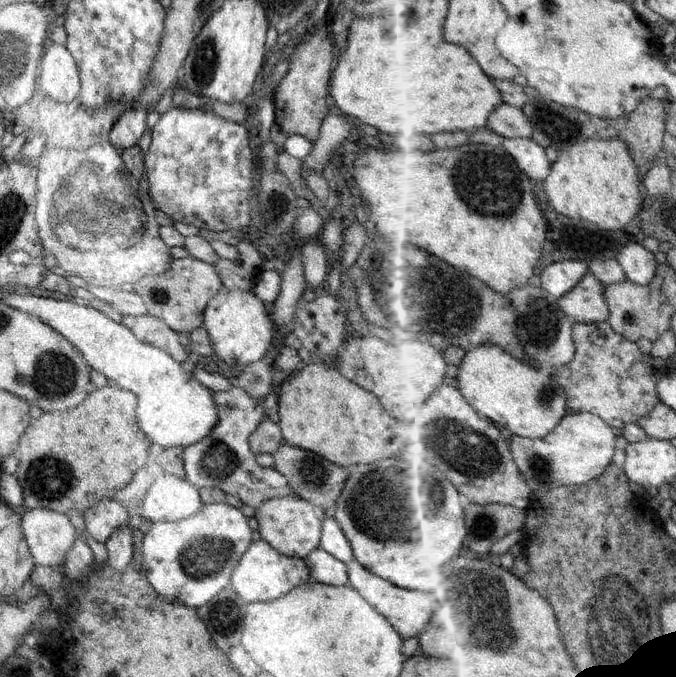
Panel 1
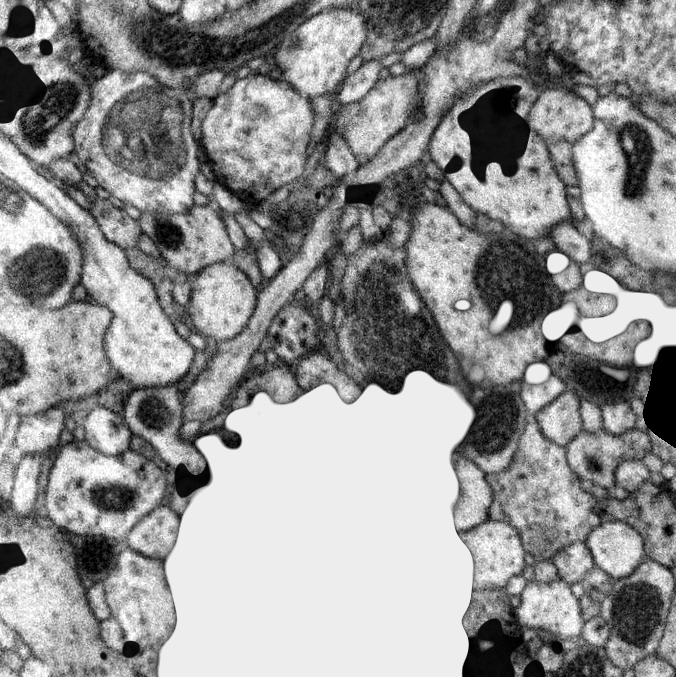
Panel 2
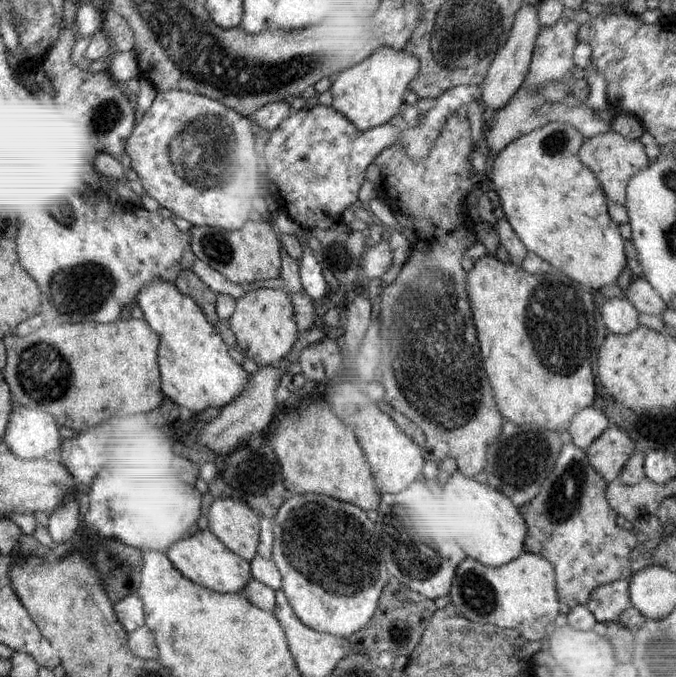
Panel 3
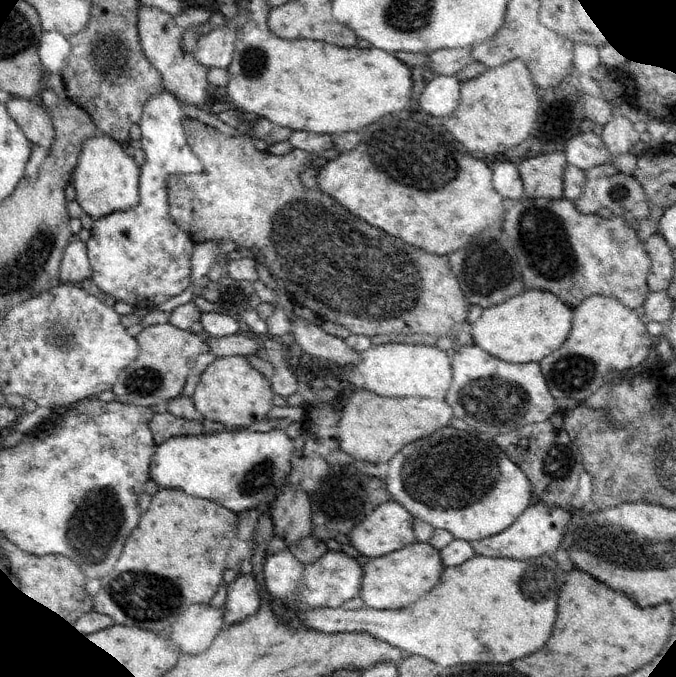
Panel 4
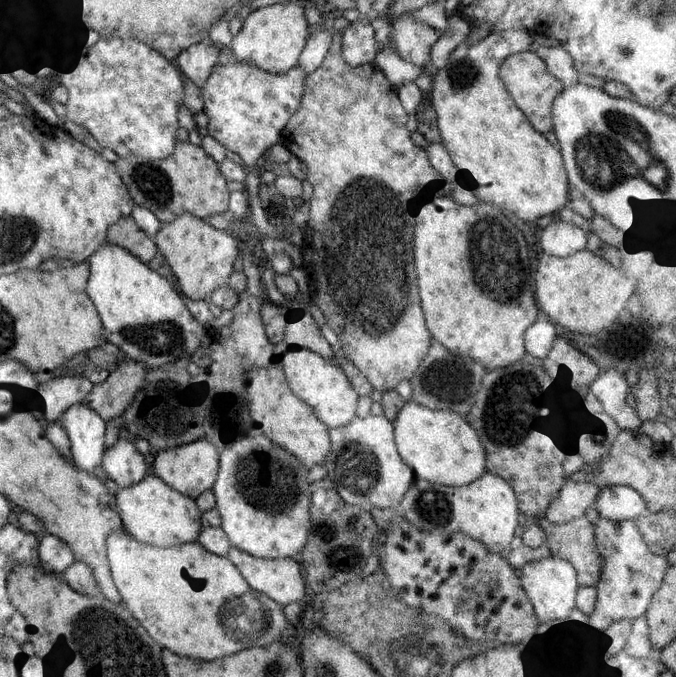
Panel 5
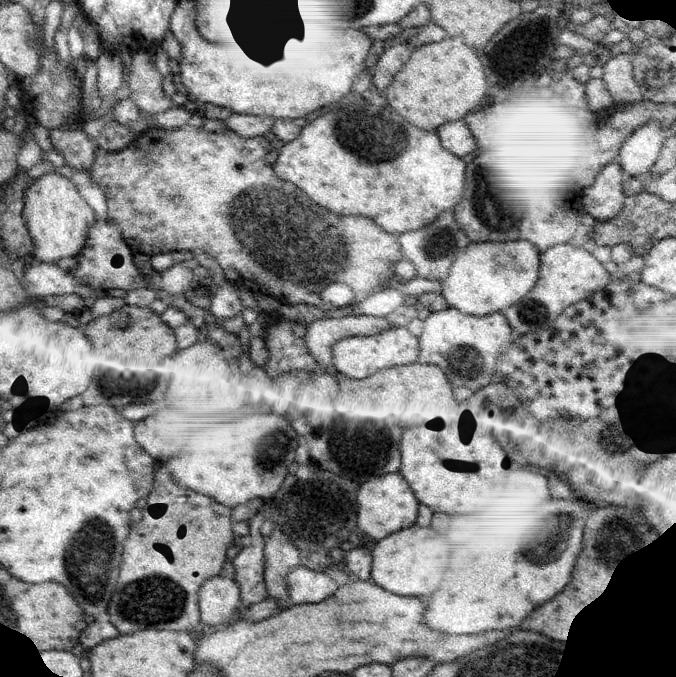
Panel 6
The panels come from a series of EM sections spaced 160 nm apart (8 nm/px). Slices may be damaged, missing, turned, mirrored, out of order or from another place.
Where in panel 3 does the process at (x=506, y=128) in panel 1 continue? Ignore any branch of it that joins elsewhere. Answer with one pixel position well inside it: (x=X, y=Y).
(x=640, y=292)

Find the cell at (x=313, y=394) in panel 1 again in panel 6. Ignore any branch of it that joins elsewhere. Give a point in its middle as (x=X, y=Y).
(x=419, y=393)

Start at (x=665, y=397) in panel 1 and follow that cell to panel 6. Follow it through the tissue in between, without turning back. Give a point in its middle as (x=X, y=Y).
(x=638, y=156)

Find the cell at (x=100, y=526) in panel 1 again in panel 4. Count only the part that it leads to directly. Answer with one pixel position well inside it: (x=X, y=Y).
(x=242, y=602)

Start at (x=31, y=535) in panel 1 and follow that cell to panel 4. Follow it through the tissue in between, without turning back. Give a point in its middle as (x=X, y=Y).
(x=196, y=632)

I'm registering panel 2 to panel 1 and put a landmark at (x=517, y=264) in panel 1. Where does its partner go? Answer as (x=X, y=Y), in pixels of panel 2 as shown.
(x=509, y=361)

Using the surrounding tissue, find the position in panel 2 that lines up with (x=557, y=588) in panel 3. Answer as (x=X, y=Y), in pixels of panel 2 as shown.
(x=520, y=551)

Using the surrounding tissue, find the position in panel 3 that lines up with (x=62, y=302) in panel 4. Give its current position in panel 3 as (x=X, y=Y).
(x=232, y=134)

